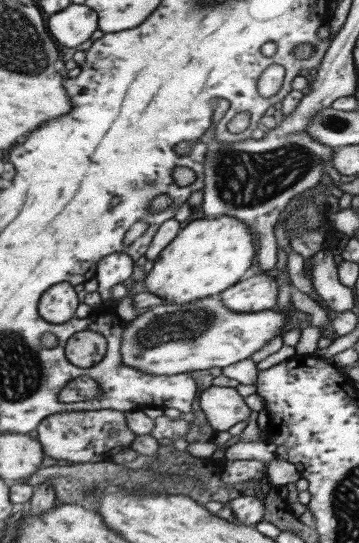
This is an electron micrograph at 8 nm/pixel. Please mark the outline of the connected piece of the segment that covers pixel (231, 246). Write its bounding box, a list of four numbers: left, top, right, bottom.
[144,216,255,304]

